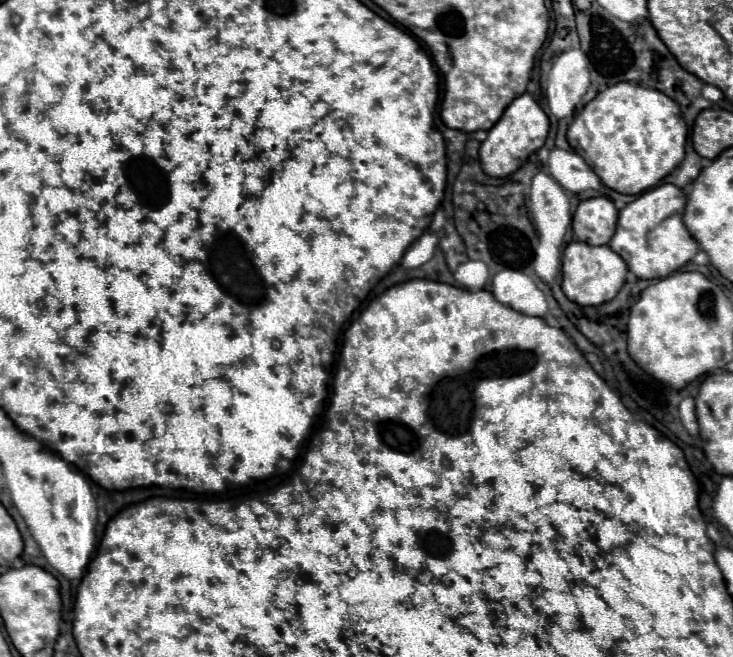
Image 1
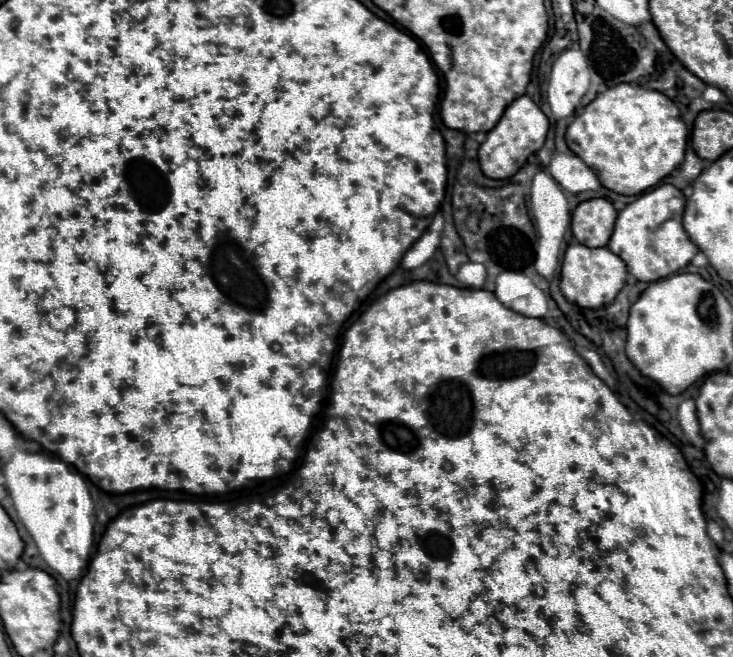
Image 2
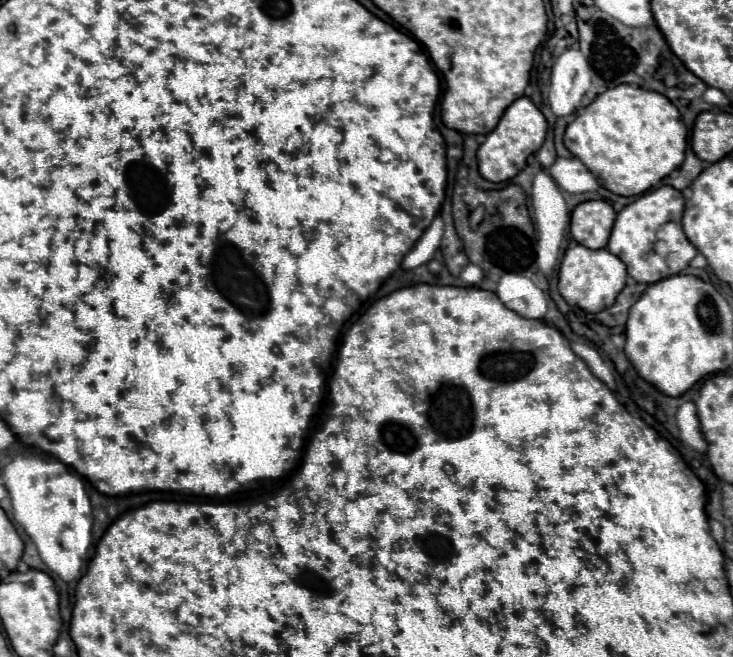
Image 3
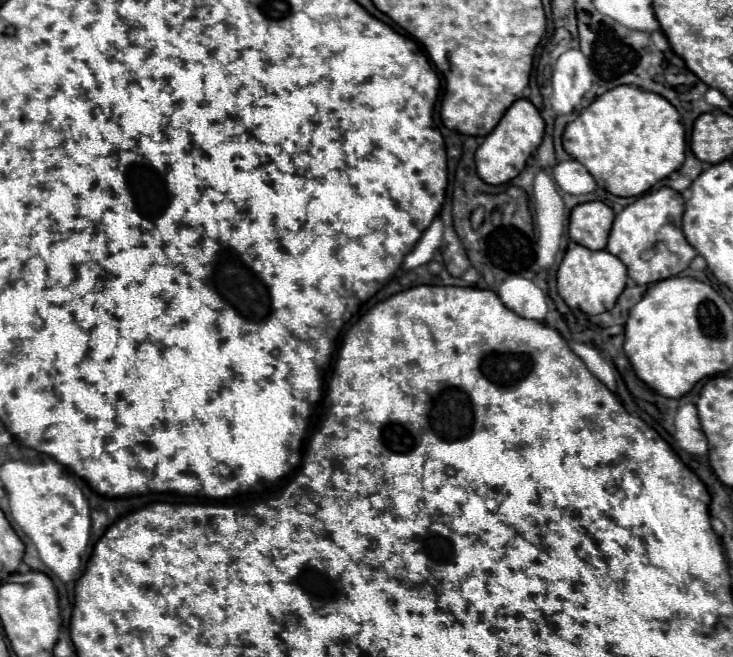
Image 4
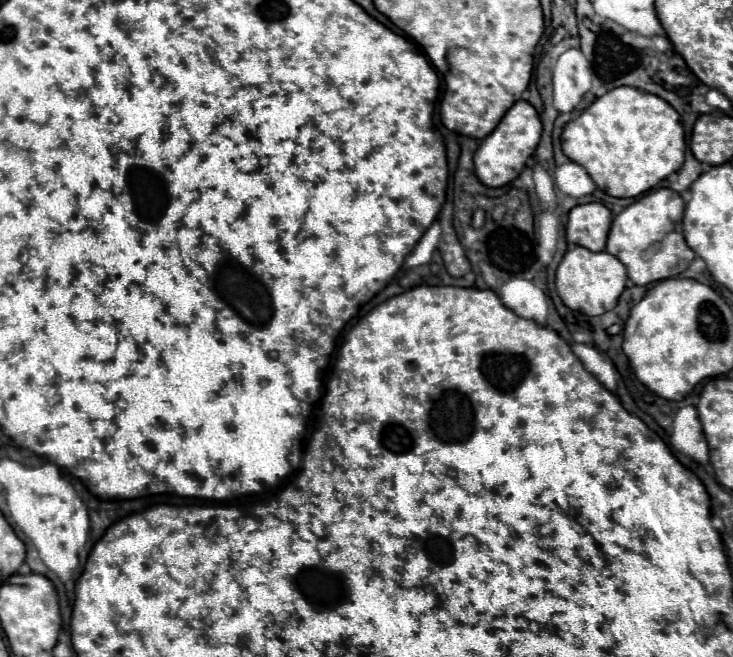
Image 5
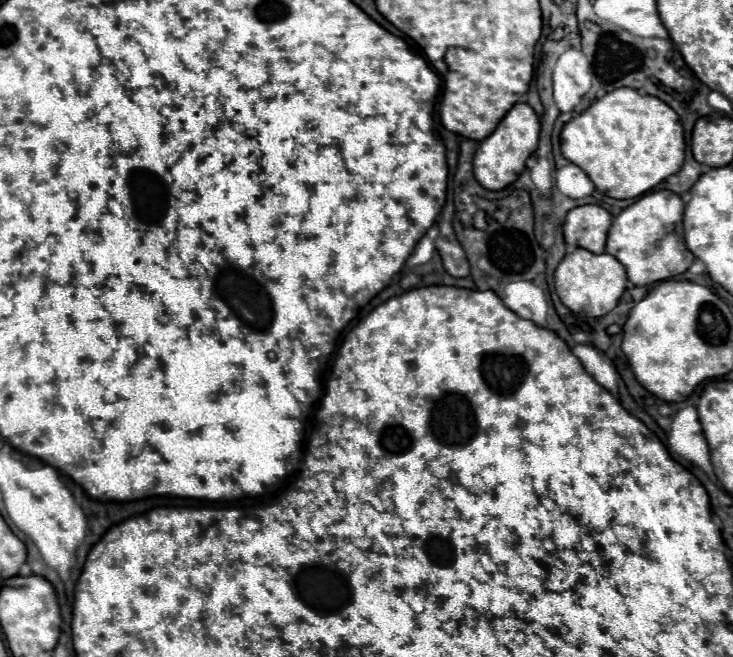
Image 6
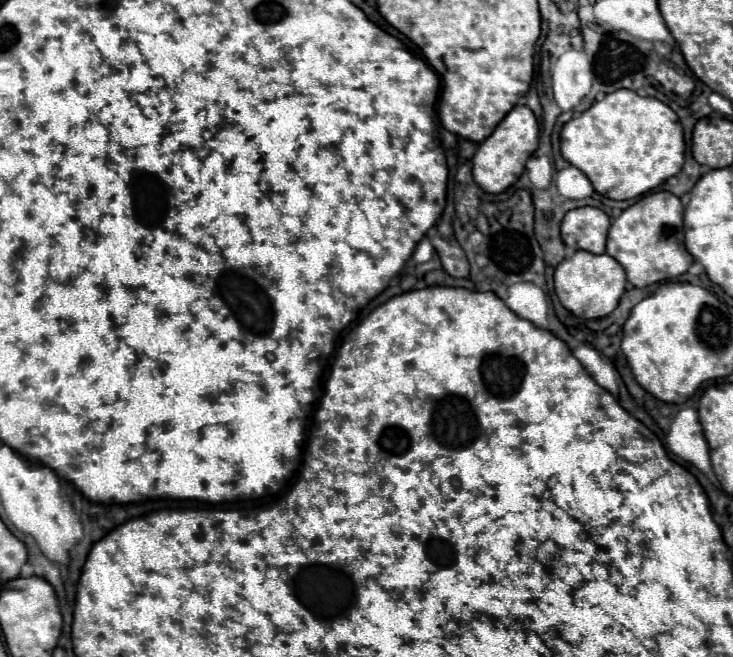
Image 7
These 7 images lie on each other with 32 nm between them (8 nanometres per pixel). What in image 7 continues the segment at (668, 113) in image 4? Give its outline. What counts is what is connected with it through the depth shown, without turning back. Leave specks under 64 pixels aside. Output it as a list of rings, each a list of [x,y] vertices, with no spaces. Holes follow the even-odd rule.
[[[628,88],[606,94],[600,102],[594,102],[586,112],[566,122],[560,132],[560,150],[564,160],[580,168],[588,176],[588,180],[592,180],[596,192],[612,200],[638,198],[660,186],[670,176],[678,174],[684,164],[684,136],[676,112],[660,100],[650,96],[638,96]]]

